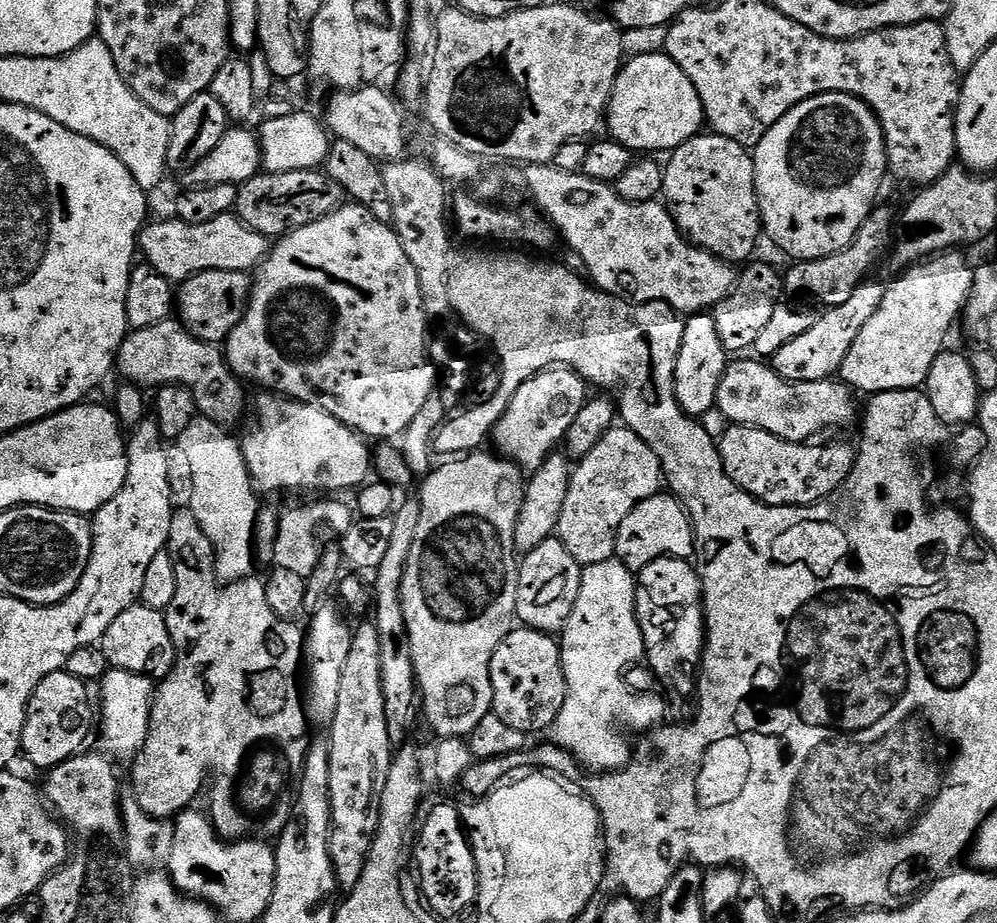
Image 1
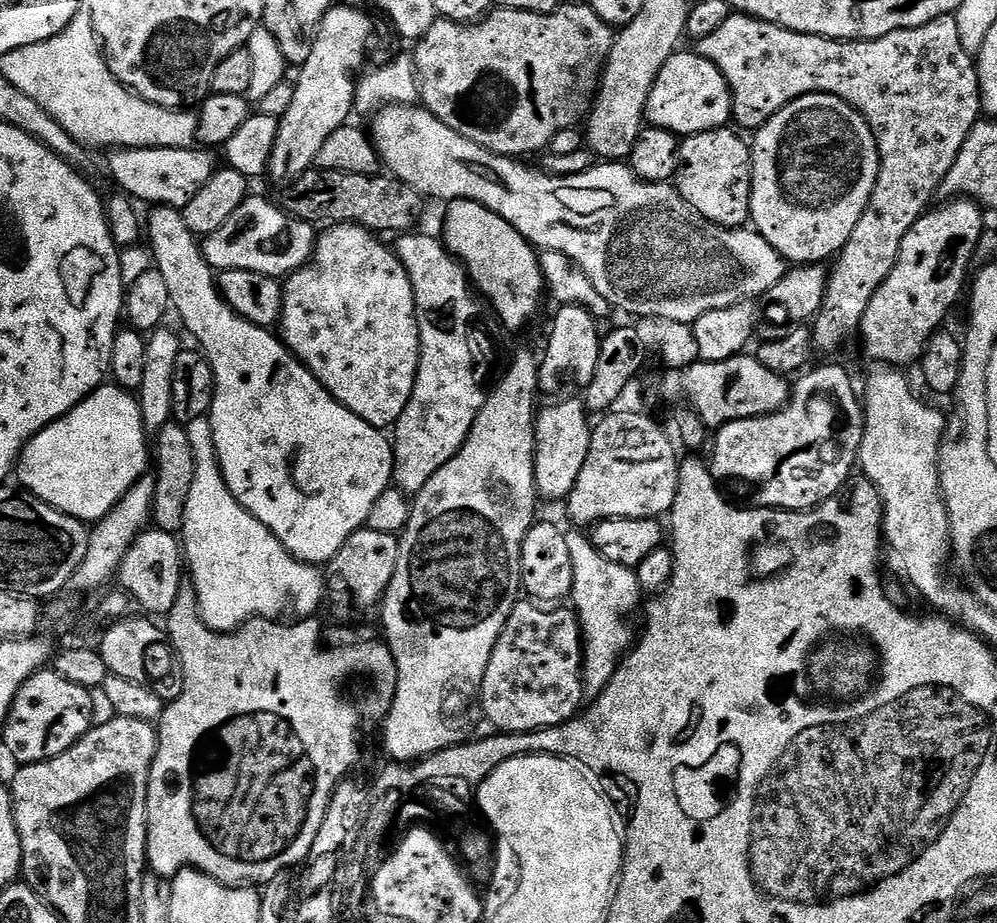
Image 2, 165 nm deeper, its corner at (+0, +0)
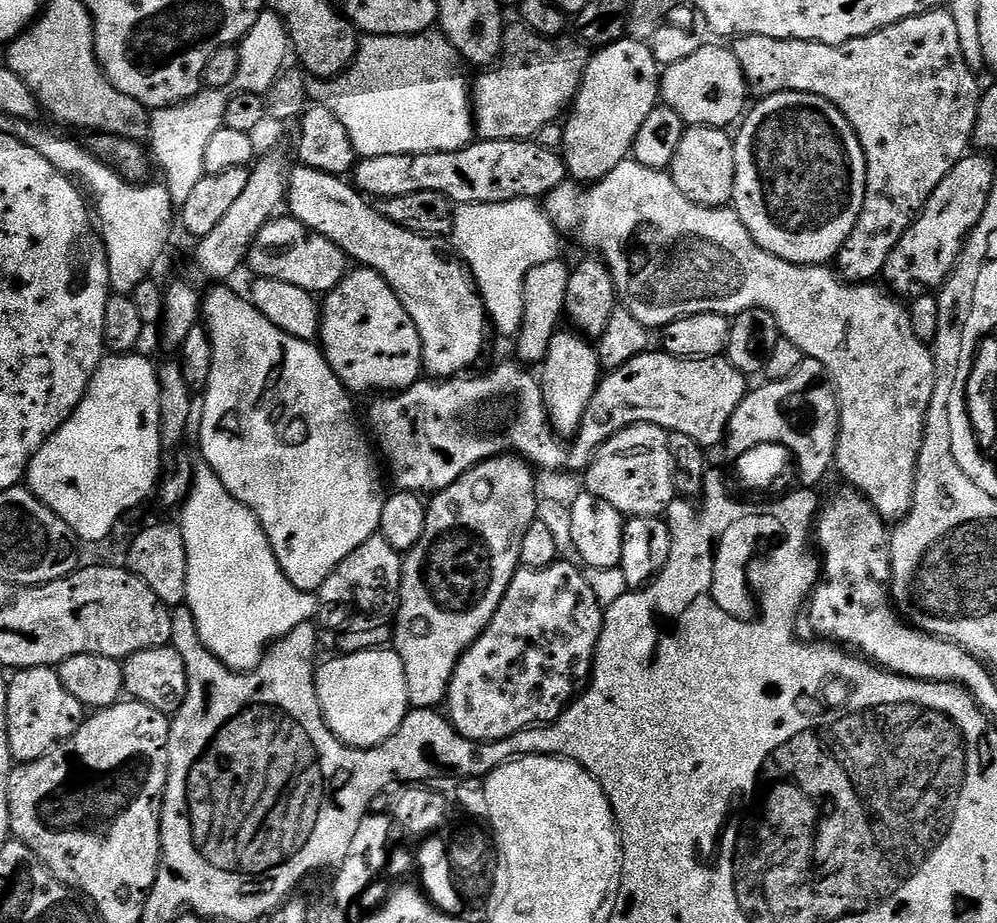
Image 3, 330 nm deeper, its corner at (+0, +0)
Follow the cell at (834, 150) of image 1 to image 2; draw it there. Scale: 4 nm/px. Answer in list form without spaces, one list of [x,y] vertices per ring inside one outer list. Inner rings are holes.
[[[811,92],[778,110],[755,136],[750,144],[750,220],[755,231],[793,265],[831,261],[854,234],[880,173],[880,155],[868,123],[837,96]]]

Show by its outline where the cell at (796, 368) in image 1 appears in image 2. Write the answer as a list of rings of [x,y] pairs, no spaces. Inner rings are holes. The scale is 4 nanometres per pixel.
[[[729,14],[714,34],[695,41],[694,51],[722,70],[722,78],[726,78],[732,95],[732,120],[740,123],[741,129],[759,130],[790,102],[811,92],[821,92],[837,96],[850,105],[868,123],[876,139],[880,173],[872,197],[862,218],[858,218],[858,226],[854,226],[854,234],[850,234],[846,246],[831,265],[824,301],[810,324],[813,349],[817,353],[836,352],[859,333],[860,320],[866,314],[866,306],[870,306],[870,298],[874,298],[882,282],[890,278],[890,270],[894,270],[902,238],[906,238],[914,222],[929,211],[932,195],[939,193],[942,178],[950,174],[950,166],[954,166],[954,158],[958,158],[966,134],[970,134],[976,121],[981,119],[980,79],[973,53],[968,52],[962,46],[962,38],[958,38],[955,15],[943,16],[926,26],[894,30],[877,40],[827,40],[824,36],[791,32],[753,16]]]

